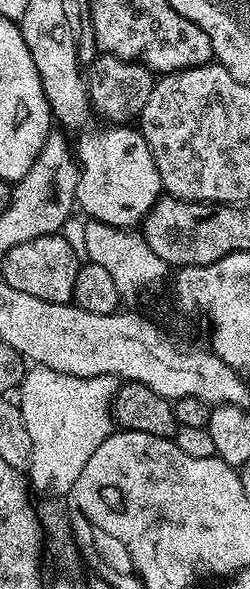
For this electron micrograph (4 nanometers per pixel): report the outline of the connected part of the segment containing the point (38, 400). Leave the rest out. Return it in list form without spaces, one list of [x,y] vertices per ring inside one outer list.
[[[37,365],[25,373],[18,387],[18,405],[33,445],[26,477],[37,495],[63,499],[71,492],[86,460],[114,432],[112,399],[117,389],[117,379],[111,374],[83,378]]]

